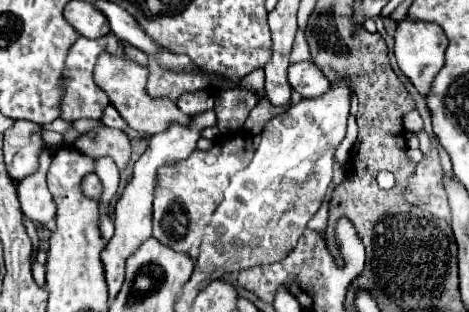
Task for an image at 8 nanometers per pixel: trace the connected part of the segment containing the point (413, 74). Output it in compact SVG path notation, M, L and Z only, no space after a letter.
M404 18L396 24L396 60L400 70L412 80L412 84L418 88L418 92L422 96L428 94L430 84L434 80L434 76L440 72L440 68L444 66L444 52L446 52L446 34L442 32L442 28L438 28L438 24L430 24L430 22L422 22L422 20L410 20Z

